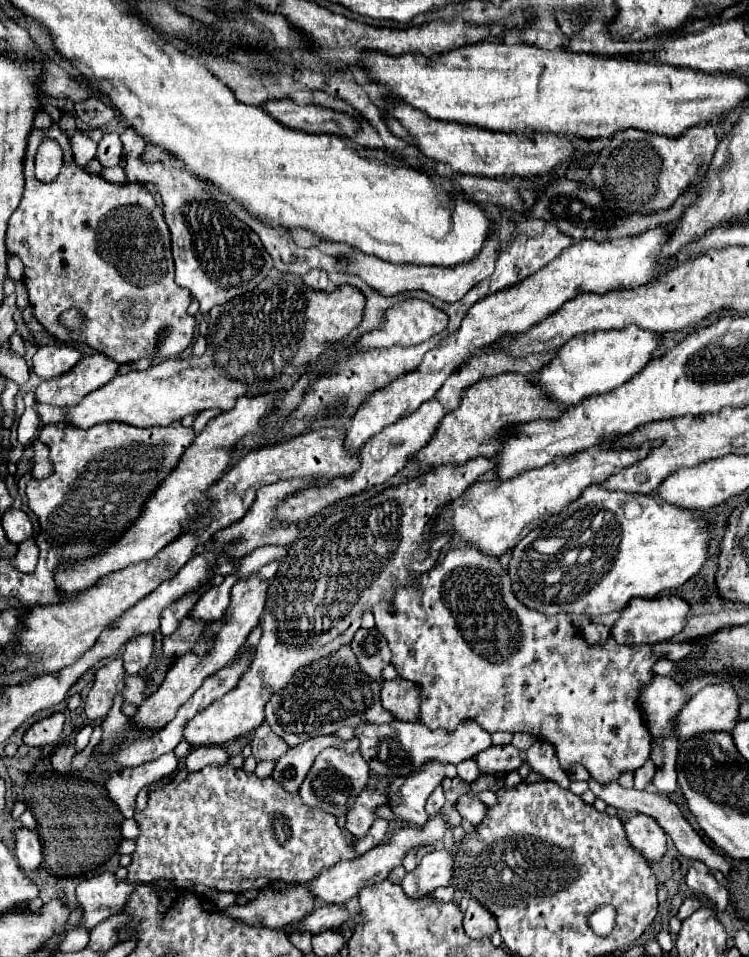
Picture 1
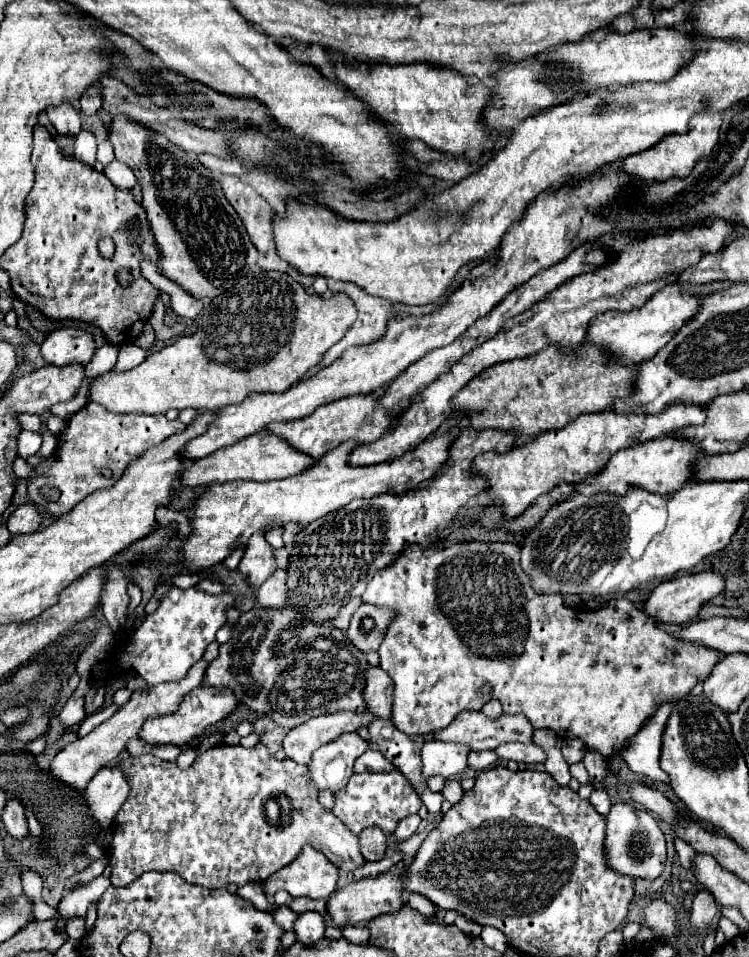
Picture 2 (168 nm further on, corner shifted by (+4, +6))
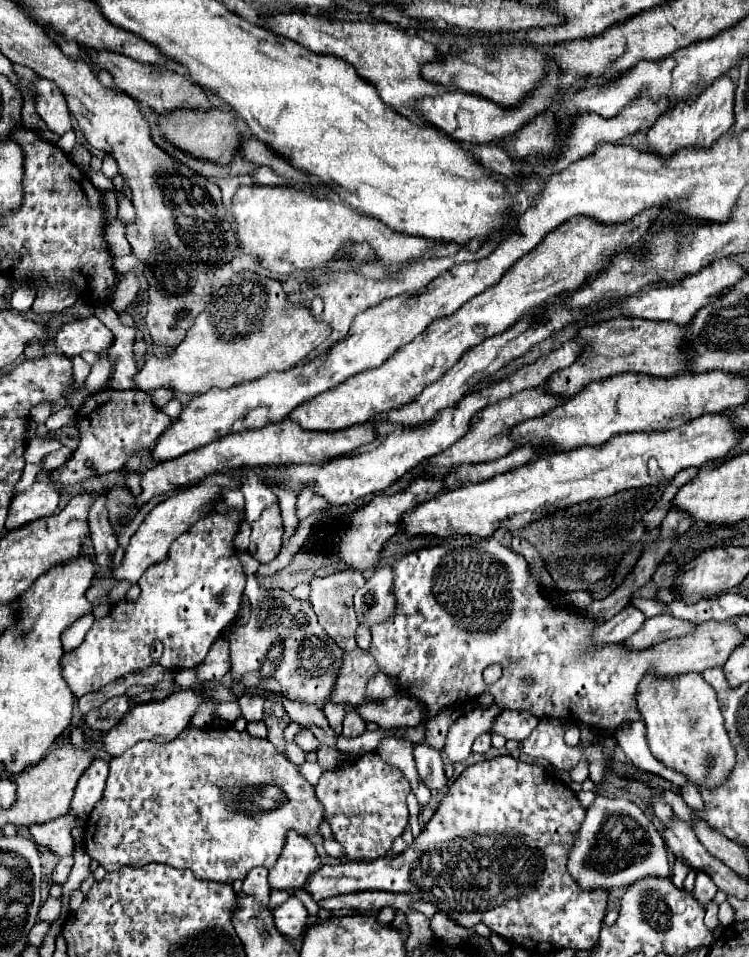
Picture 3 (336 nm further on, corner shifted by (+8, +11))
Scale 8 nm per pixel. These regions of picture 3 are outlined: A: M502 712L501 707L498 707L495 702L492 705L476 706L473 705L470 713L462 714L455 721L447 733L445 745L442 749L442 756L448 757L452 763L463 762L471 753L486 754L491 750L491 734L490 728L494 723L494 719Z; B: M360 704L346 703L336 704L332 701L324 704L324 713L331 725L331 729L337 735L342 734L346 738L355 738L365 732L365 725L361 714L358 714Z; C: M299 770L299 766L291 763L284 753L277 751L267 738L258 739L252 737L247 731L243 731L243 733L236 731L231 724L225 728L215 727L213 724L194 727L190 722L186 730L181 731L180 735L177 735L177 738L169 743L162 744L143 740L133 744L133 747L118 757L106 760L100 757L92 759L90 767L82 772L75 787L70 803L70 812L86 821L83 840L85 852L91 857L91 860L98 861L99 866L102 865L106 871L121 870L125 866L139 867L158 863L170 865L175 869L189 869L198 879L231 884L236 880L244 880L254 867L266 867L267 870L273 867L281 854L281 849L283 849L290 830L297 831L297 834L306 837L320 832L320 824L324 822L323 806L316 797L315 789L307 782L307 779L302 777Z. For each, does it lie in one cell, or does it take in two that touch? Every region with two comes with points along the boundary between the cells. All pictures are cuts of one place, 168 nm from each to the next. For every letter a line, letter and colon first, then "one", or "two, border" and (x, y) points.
A: two, border (489, 733), (483, 732), (472, 743), (472, 752)
B: two, border (345, 705), (341, 724), (342, 733)
C: two, border (109, 759), (107, 762), (108, 774), (102, 795), (86, 818), (86, 822)

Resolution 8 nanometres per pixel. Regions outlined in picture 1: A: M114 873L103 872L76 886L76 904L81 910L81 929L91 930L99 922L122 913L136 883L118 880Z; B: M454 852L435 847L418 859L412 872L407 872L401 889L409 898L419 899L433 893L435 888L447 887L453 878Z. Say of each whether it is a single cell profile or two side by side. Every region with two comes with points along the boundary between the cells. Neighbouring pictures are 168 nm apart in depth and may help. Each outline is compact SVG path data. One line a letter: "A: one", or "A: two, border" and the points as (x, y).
A: one
B: one

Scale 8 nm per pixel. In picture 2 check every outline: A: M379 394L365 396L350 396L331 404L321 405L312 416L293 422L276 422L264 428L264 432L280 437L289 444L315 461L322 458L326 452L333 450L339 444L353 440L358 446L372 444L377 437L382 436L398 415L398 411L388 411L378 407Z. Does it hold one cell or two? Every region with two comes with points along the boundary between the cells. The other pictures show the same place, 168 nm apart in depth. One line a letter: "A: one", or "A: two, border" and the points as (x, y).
A: one

